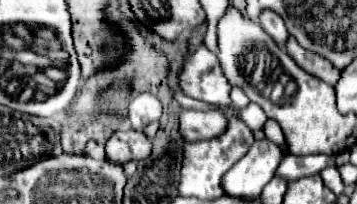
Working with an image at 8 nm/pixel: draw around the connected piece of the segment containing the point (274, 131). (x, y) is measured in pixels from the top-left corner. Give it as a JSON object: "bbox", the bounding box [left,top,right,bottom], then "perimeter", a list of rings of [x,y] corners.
{"bbox":[262,118,288,152],"perimeter":[[[268,118],[262,130],[264,130],[264,134],[266,134],[268,138],[272,138],[272,142],[282,144],[282,150],[284,150],[284,152],[288,152],[288,150],[286,150],[286,144],[284,144],[284,134],[282,134],[282,130],[280,130],[280,124],[276,124],[276,120]]]}

